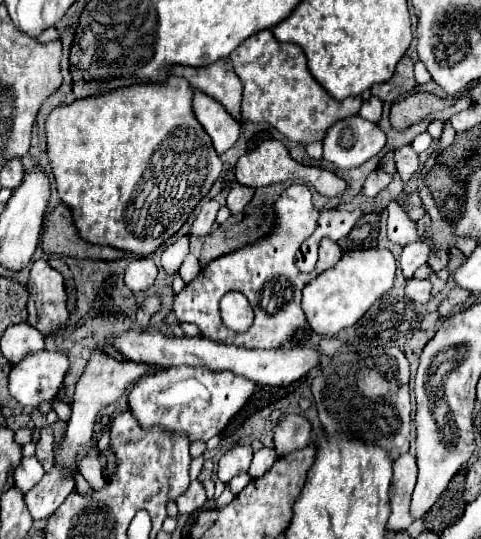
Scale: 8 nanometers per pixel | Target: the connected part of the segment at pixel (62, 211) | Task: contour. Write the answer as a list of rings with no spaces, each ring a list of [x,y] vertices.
[[[59,204],[45,226],[43,234],[43,250],[69,258],[97,258],[97,260],[119,260],[123,256],[121,250],[113,250],[111,246],[97,246],[91,242],[83,242],[77,232],[71,210],[65,204]]]

